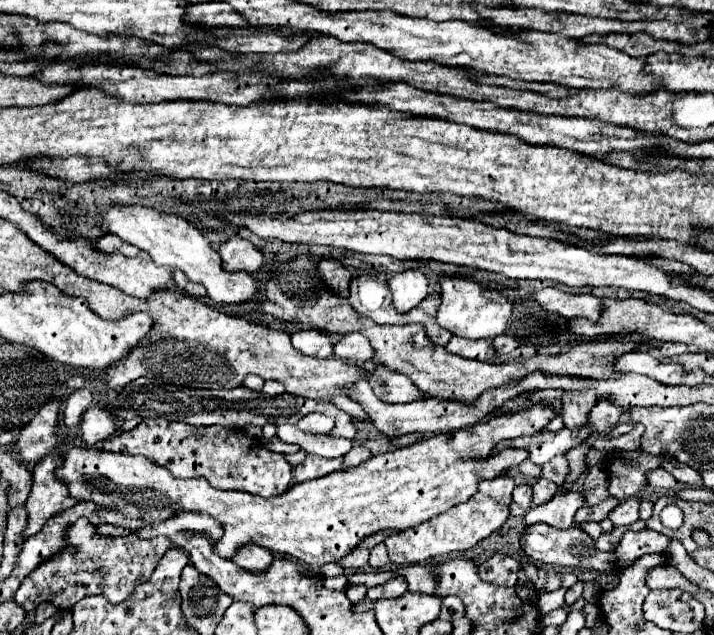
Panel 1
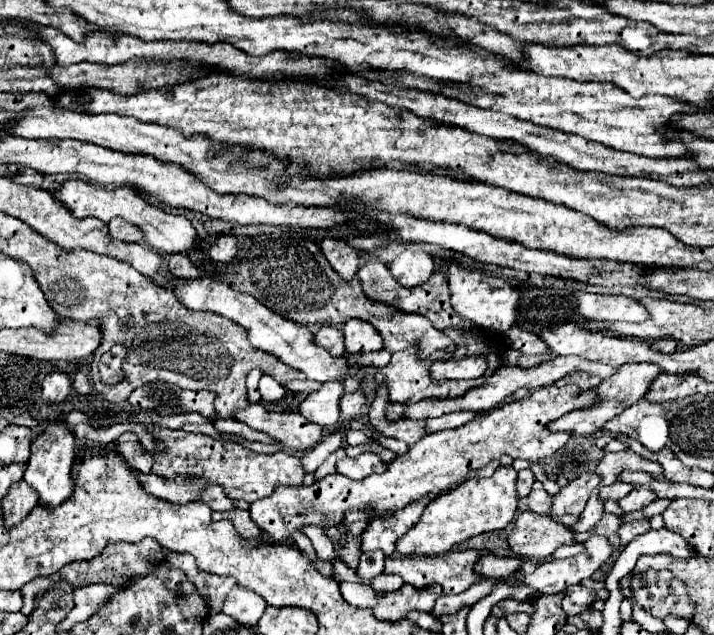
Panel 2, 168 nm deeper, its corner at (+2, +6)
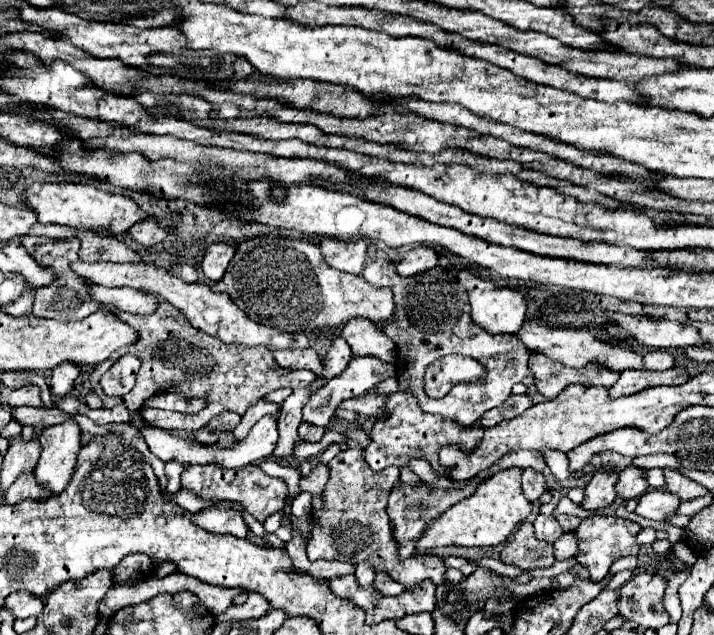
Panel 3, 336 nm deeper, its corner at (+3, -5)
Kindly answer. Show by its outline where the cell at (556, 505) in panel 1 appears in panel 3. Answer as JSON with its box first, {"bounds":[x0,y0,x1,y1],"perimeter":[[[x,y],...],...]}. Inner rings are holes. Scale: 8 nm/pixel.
{"bounds":[581,466,619,510],"perimeter":[[[607,466],[607,468],[595,472],[591,482],[585,488],[587,496],[585,496],[585,502],[581,504],[581,508],[597,510],[597,508],[611,504],[617,498],[617,492],[615,492],[617,478],[619,478],[619,472],[617,472],[615,466]]]}

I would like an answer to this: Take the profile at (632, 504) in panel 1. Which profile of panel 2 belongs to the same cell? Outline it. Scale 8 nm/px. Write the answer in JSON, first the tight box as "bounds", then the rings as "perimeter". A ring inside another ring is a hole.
{"bounds":[618,487,656,513],"perimeter":[[[634,487],[630,495],[626,495],[624,499],[618,501],[618,505],[622,507],[624,513],[630,513],[630,511],[636,511],[636,509],[642,509],[646,507],[648,503],[652,503],[656,499],[654,491],[650,491],[648,487]]]}

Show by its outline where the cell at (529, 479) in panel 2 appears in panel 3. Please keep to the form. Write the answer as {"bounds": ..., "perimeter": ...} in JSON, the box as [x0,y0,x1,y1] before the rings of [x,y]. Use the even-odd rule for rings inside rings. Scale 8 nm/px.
{"bounds":[523,468,547,502],"perimeter":[[[533,468],[523,472],[523,494],[527,496],[527,500],[535,502],[541,498],[541,494],[547,490],[547,482],[543,472],[537,472]]]}

